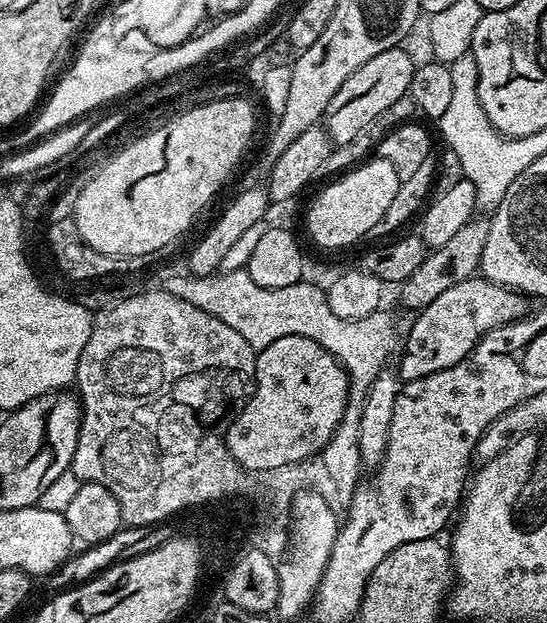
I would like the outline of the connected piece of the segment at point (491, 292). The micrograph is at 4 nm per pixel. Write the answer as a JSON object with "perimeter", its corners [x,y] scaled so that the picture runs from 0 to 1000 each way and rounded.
{"perimeter":[[[867,443],[832,456],[832,462],[817,462],[810,475],[788,482],[781,494],[773,494],[750,520],[737,543],[729,563],[733,594],[729,605],[735,615],[757,613],[773,604],[788,604],[795,597],[810,597],[810,591],[824,591],[839,584],[872,557],[872,547],[907,523],[925,523],[929,517],[947,517],[969,502],[969,480],[949,465],[932,459],[914,459],[892,453],[883,445]]]}

